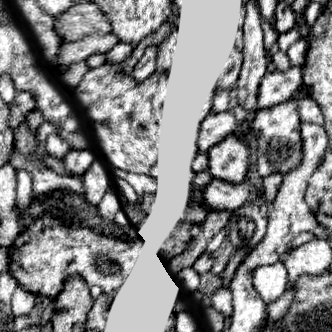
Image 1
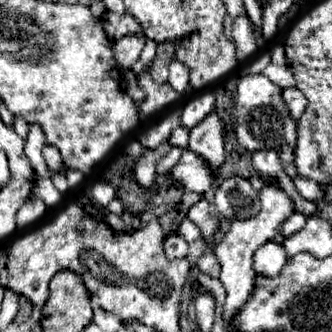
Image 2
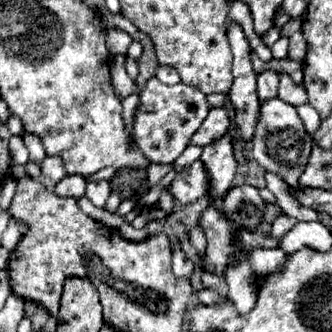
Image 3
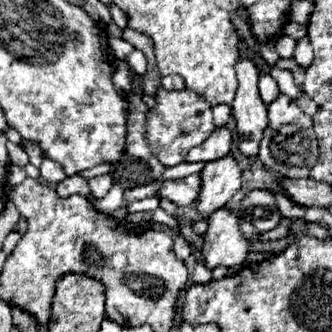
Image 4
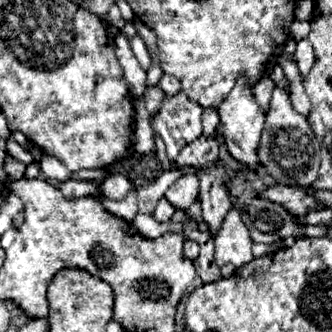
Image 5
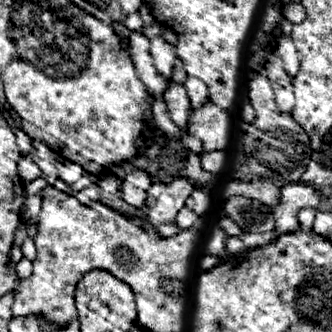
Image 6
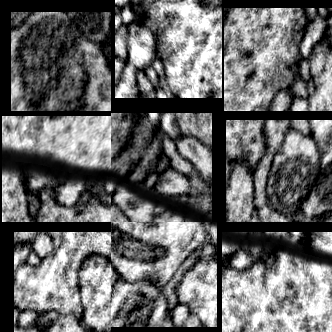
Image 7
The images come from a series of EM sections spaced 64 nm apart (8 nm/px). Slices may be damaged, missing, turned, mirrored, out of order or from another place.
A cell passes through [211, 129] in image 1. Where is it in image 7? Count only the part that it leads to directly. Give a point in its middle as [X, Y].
[172, 183]

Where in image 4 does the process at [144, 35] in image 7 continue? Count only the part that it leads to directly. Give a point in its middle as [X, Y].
[137, 60]

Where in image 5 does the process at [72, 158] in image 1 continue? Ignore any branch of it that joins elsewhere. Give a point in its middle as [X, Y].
[73, 189]

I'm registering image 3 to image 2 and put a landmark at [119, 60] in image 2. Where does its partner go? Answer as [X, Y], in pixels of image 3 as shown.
[106, 52]

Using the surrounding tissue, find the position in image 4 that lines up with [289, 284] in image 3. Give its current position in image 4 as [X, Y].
[282, 283]

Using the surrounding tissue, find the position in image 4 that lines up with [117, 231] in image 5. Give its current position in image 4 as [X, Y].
[104, 225]

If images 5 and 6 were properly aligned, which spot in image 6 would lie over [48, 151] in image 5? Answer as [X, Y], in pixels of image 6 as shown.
[65, 155]

